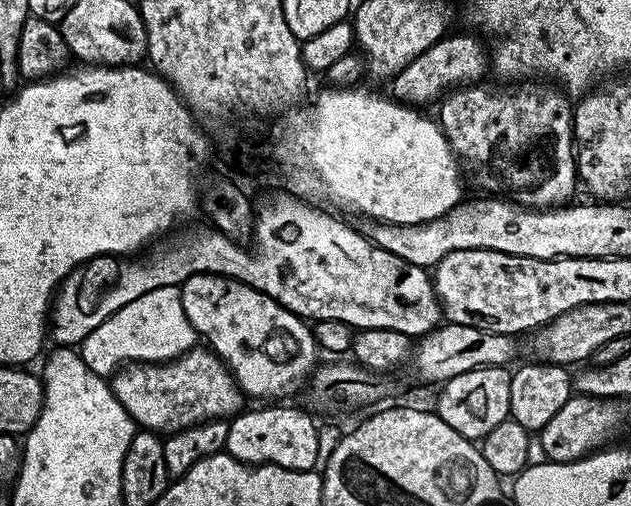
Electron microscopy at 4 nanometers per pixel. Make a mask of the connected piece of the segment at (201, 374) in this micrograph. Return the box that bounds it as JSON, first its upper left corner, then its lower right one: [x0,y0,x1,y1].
[111,347,247,435]

